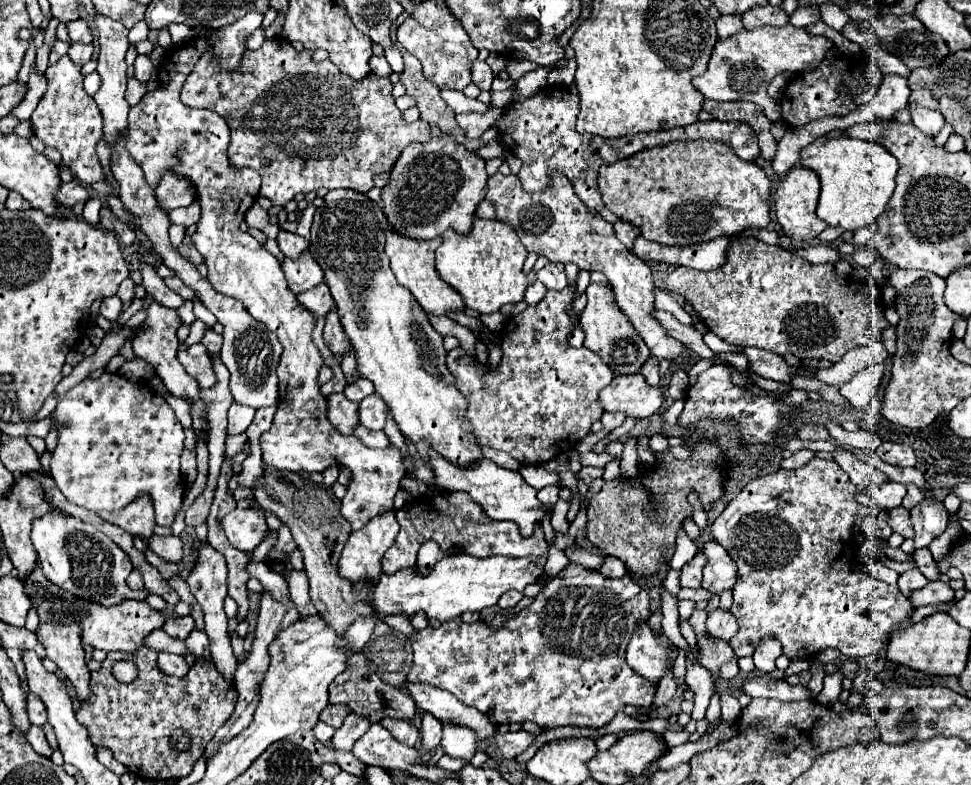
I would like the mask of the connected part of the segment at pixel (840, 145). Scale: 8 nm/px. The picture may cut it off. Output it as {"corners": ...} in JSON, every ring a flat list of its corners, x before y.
{"corners":[[846,135,832,139,818,137,800,149,798,165,816,171,822,181,816,209,818,217,830,227,842,227,846,231,870,225,884,213,884,207,894,193,894,177,898,171,896,157,892,157,882,145,864,139,850,139]]}

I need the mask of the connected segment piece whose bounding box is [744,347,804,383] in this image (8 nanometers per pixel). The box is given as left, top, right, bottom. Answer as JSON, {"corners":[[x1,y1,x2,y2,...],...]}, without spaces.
{"corners":[[744,347,744,355,748,357,752,371,766,379,790,383,794,375,804,375,804,367,788,367,780,355,774,355,770,351,756,349,756,347]]}

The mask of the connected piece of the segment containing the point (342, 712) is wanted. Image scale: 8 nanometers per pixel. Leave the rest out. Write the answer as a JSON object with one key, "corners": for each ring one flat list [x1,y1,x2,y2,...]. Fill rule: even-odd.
{"corners":[[326,705,326,709,320,713,320,721,324,721,326,725,338,729,342,725,342,721,346,719,346,715,350,713,348,705]]}

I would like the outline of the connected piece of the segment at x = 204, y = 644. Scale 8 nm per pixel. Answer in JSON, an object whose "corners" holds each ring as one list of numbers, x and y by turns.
{"corners":[[194,629,188,637,186,637,186,645,188,649,198,655,198,657,206,657,208,655,208,635,204,631]]}

